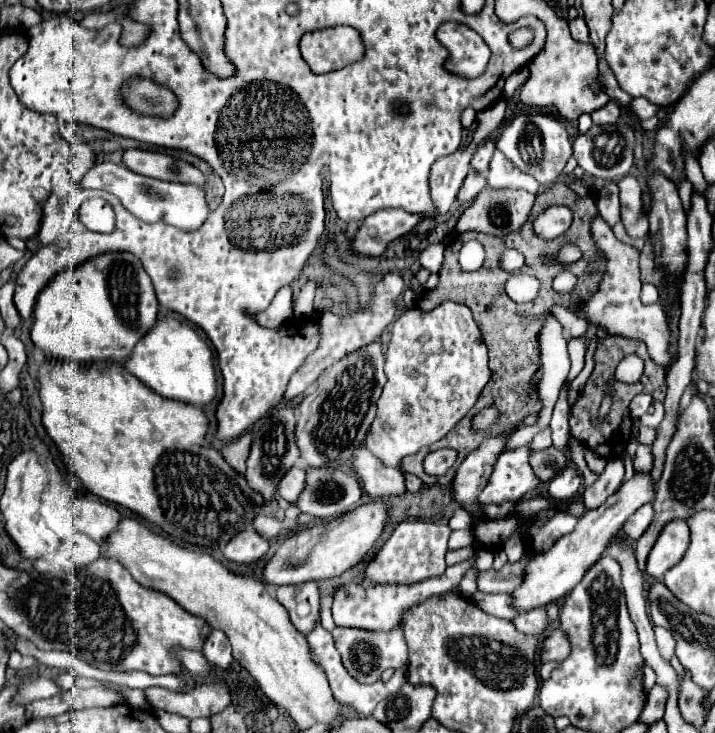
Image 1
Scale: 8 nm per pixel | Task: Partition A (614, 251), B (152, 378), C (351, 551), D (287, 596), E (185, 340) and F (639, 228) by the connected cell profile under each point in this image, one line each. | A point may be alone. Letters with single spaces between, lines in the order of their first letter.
A
B E
C
D
F

